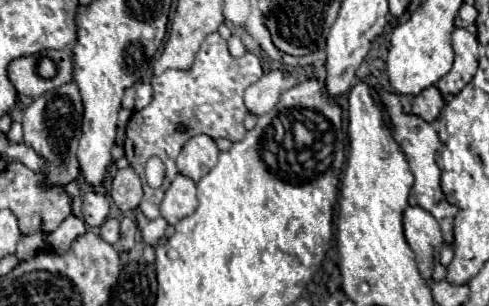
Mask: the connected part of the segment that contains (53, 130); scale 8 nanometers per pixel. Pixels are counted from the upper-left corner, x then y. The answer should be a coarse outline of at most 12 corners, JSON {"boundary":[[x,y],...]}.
{"boundary":[[75,80],[23,110],[49,184],[77,180],[83,102]]}

